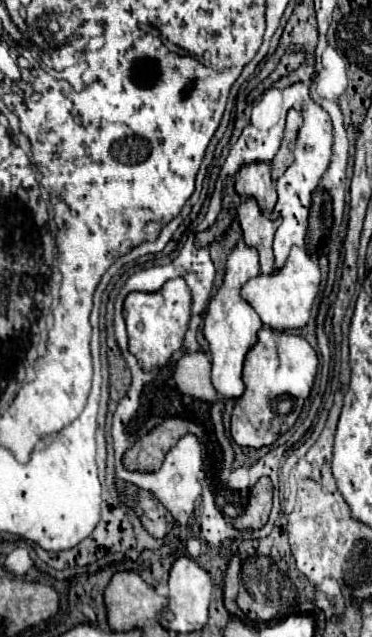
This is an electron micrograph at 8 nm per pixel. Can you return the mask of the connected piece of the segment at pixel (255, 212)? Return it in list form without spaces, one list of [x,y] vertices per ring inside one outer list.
[[[247,198],[243,204],[237,206],[237,220],[243,230],[243,240],[249,248],[255,248],[259,252],[259,264],[261,274],[273,272],[273,236],[279,226],[279,220],[269,220],[261,214],[255,200]]]

